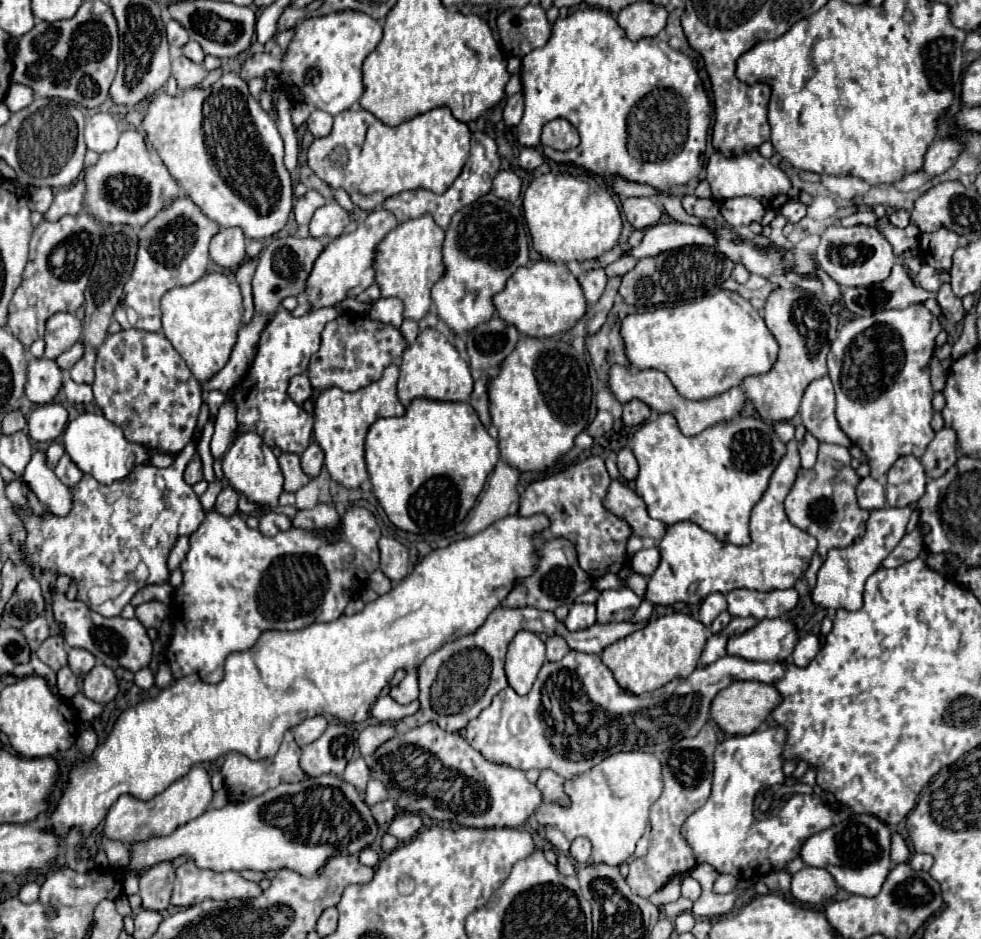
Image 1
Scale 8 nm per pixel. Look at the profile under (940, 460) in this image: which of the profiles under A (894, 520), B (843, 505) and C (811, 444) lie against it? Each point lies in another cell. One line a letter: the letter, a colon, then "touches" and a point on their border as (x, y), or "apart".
A: apart
B: apart
C: apart

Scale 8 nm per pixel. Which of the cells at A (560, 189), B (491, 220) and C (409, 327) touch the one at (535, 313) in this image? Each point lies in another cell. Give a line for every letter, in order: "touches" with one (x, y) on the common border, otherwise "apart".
A: touches (554, 261)
B: touches (505, 284)
C: apart

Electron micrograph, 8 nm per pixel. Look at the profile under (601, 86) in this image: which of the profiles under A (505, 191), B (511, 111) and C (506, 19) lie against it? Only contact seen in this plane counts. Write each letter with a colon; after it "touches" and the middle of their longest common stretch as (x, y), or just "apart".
A: apart
B: touches (523, 109)
C: touches (543, 46)

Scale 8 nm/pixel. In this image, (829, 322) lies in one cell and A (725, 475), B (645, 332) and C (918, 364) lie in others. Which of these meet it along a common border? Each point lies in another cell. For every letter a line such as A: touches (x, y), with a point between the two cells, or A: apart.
A: touches (765, 420)
B: touches (776, 342)
C: touches (829, 350)

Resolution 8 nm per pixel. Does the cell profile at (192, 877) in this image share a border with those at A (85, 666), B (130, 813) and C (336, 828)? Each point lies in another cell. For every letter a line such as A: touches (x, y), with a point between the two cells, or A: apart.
A: apart
B: apart
C: touches (212, 870)

